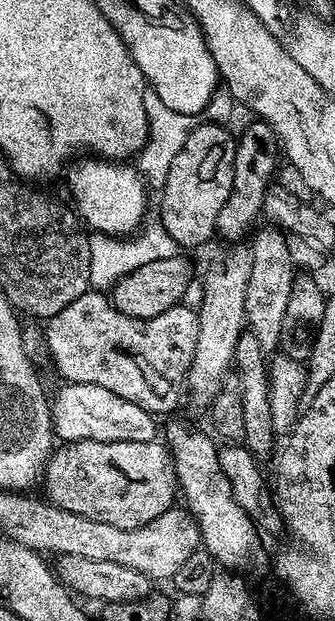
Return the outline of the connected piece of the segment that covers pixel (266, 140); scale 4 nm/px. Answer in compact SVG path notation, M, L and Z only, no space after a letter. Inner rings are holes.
M259 119L253 120L253 125L245 131L244 134L239 134L236 143L236 154L234 159L230 162L230 172L232 175L232 190L230 195L226 199L226 203L222 207L222 211L218 215L216 220L215 228L220 229L220 233L224 237L236 237L232 239L240 239L244 233L244 228L247 225L252 225L256 221L256 216L261 216L264 208L264 197L265 193L269 189L270 182L273 180L274 174L277 172L276 169L276 153L278 157L278 138L276 132L270 128L265 121Z

